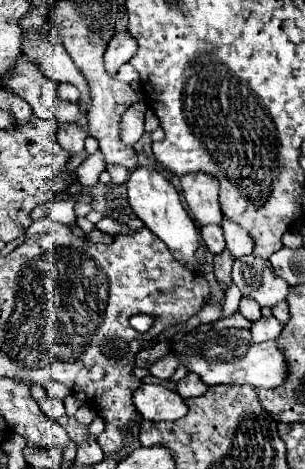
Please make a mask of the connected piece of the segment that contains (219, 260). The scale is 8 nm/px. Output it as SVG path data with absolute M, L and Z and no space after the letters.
M224 248L220 254L214 256L214 276L216 276L220 282L224 282L226 286L232 284L232 280L230 280L232 262L234 262L234 258L230 256L230 252L226 252L226 248Z

